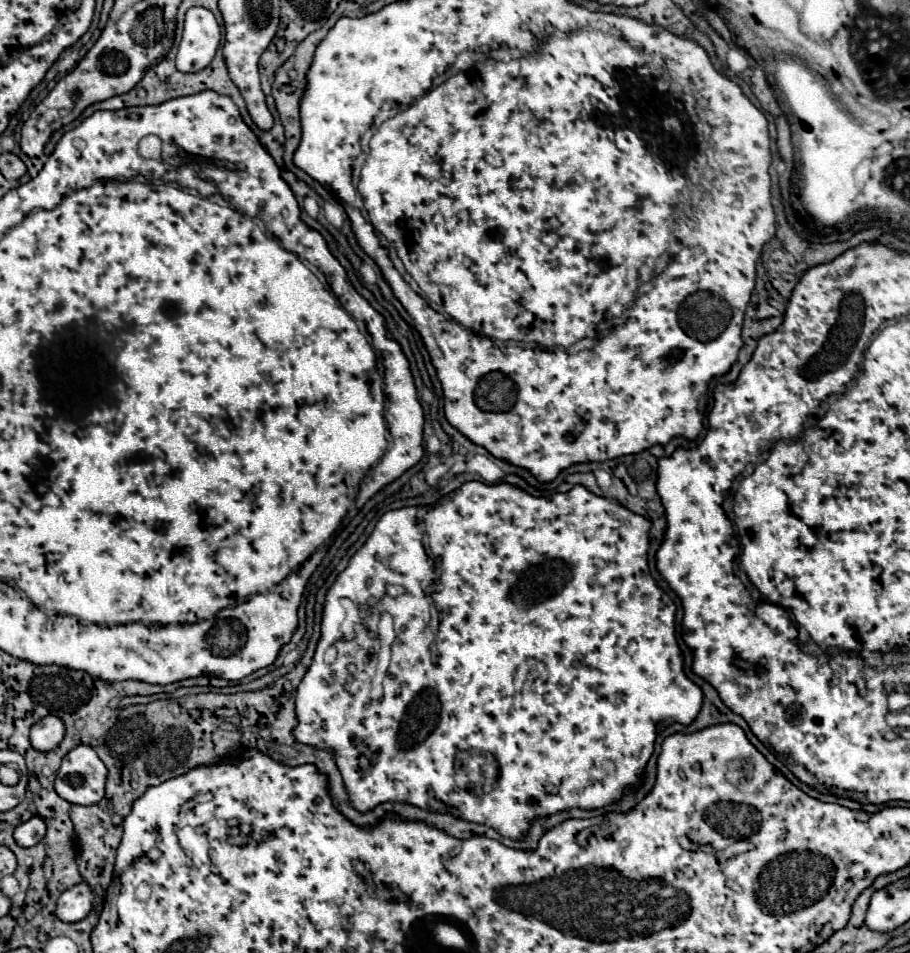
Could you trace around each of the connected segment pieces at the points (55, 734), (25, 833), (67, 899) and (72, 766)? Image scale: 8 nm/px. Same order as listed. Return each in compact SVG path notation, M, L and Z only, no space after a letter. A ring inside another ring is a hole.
M48 715L32 727L30 743L38 751L50 751L58 747L58 743L64 739L64 733L66 733L64 721L58 715Z
M38 815L30 817L30 819L24 821L22 825L18 825L16 831L14 831L14 839L16 839L16 843L18 843L20 847L32 847L32 845L36 845L44 835L46 835L46 823L44 823L44 819L38 817Z
M82 881L70 889L66 889L60 899L58 899L58 909L56 915L66 921L66 923L74 923L74 921L82 921L90 909L92 909L92 899L94 893L90 891L88 883Z
M90 745L74 747L58 769L54 789L74 805L94 805L104 797L106 767Z

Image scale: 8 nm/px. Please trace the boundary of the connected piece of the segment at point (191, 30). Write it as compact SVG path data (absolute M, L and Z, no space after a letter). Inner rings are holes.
M192 7L186 13L184 35L176 55L176 67L183 73L204 69L216 55L220 45L220 25L212 11L204 7Z

